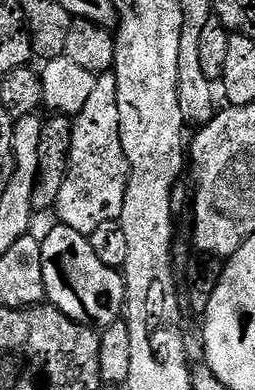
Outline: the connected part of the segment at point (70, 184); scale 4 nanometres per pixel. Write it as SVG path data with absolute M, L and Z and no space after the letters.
M109 71L95 78L96 86L86 93L86 107L75 114L72 122L72 146L68 152L68 175L54 206L55 220L59 224L70 227L74 231L91 235L102 223L116 221L122 211L122 203L126 199L128 186L128 160L122 151L120 138L120 120L118 119L118 103L116 102L116 75Z

